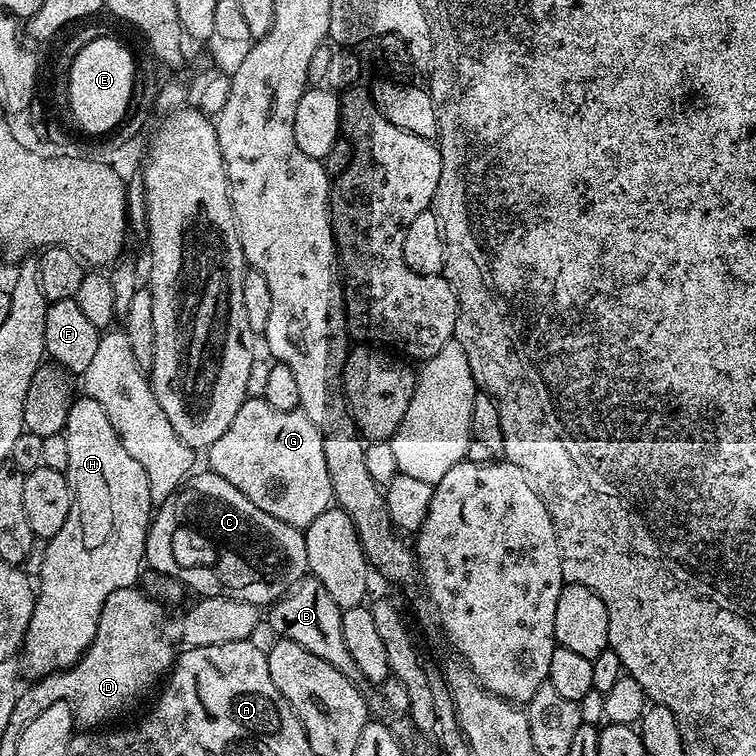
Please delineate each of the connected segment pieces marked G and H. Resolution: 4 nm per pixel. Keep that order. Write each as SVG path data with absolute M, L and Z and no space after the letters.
M249 398L234 414L234 422L226 426L226 434L206 450L207 467L217 472L230 486L242 490L258 510L266 510L274 518L298 529L305 529L327 508L333 507L330 470L326 470L326 453L322 450L322 434L310 418L299 410L278 410L263 398Z
M80 394L73 399L66 414L63 434L66 438L66 459L70 461L66 475L72 491L72 505L62 530L58 530L58 534L46 543L36 605L22 645L23 667L27 671L29 668L36 678L78 663L98 630L98 618L106 598L114 594L114 590L133 587L139 581L136 579L140 576L140 564L142 568L145 563L144 543L148 537L148 525L154 515L146 470L142 470L142 465L126 451L126 446L122 446L118 434L114 434L114 426L110 426L110 418L106 418L106 410L102 410L94 398Z

